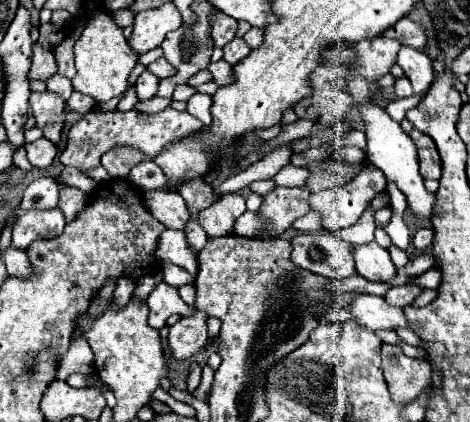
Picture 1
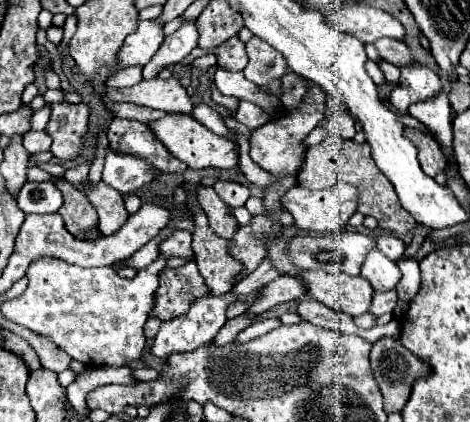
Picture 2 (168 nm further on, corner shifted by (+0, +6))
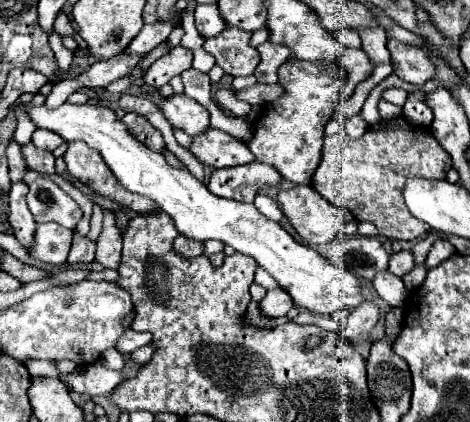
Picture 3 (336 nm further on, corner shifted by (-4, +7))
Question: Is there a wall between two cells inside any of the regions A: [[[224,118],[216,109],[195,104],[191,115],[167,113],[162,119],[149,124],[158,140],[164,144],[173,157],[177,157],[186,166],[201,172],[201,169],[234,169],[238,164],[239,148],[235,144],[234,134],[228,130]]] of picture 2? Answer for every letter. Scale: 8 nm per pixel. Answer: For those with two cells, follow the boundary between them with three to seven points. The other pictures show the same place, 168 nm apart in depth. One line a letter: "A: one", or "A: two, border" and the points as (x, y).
A: two, border (190, 115), (217, 134), (226, 136), (234, 142)

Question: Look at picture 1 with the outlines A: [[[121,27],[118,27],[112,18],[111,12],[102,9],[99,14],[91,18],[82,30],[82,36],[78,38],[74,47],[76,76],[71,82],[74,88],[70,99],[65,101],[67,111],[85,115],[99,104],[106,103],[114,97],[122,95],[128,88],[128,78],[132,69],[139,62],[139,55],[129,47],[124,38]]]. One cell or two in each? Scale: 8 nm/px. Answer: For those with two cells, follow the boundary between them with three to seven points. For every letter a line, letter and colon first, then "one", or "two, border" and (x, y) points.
A: two, border (74, 90), (91, 96), (98, 104)

